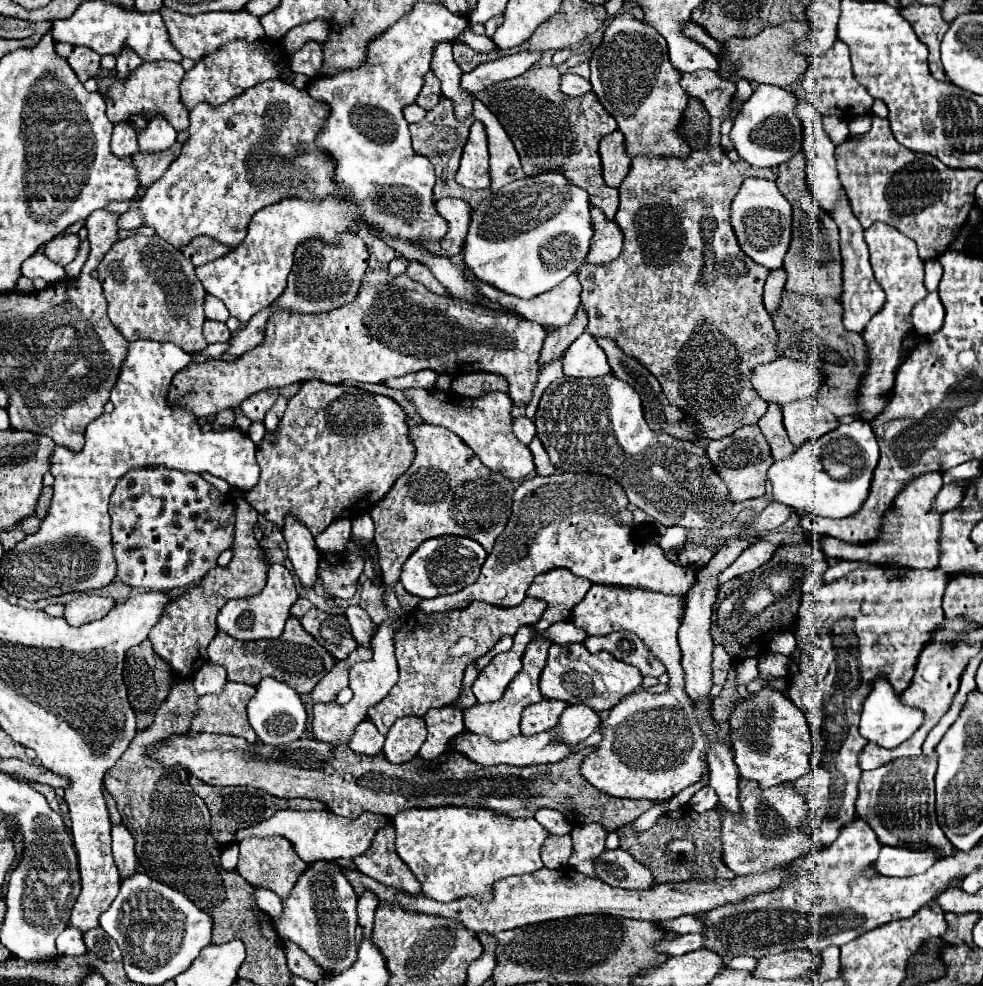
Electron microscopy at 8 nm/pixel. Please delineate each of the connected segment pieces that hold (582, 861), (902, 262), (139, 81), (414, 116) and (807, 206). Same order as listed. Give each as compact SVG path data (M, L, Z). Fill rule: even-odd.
M596 823L580 825L580 827L574 827L570 835L572 835L572 843L574 843L570 865L586 877L596 877L594 861L604 851L604 841L608 837L606 827L596 825Z
M874 223L864 231L864 241L870 249L870 265L876 275L876 281L882 285L886 293L886 303L884 307L868 321L868 325L862 331L862 337L868 347L868 369L864 373L864 381L858 385L858 409L856 409L856 419L860 421L874 421L886 405L890 403L890 397L894 393L894 381L898 367L902 365L900 355L902 355L902 341L914 331L914 325L910 321L912 307L928 295L924 287L924 263L918 257L916 243L902 235L898 229L886 225L886 223Z
M172 61L142 63L136 71L130 73L126 81L118 81L118 79L114 81L114 85L110 87L110 97L106 97L106 107L108 107L106 115L110 117L112 123L120 123L120 121L128 121L130 115L134 113L144 113L150 119L156 113L162 113L176 131L188 129L188 111L180 103L180 91L178 91L182 77L184 77L184 67L180 63L172 63Z
M416 103L408 105L406 109L402 109L402 113L404 113L404 117L406 117L408 123L418 123L418 121L422 121L424 115L426 115L426 111L424 111L420 105L416 105Z
M798 151L790 161L778 167L778 189L790 201L794 211L792 243L784 257L784 269L788 273L786 289L796 293L816 293L820 297L834 297L842 293L842 259L838 245L838 227L810 197L806 187L806 153Z

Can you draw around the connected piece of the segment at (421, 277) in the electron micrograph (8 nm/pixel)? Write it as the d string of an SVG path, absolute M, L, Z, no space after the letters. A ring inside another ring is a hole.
M410 261L408 269L406 269L406 275L412 277L414 281L422 283L426 289L430 289L430 291L436 293L436 295L448 295L446 287L442 287L440 281L436 281L436 277L430 273L430 269L424 267L424 265L418 263L418 261Z

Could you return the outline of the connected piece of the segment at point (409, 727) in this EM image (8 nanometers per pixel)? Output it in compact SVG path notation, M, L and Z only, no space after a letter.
M420 717L398 719L386 735L384 755L390 763L406 763L416 757L418 749L426 741L426 723Z

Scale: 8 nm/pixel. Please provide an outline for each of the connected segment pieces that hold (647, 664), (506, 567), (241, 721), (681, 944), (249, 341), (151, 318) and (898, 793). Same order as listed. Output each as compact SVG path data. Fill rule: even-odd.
M614 631L614 633L602 635L602 637L586 637L584 647L590 653L608 651L618 661L638 667L642 675L660 677L662 673L666 673L666 667L650 653L650 649L646 649L644 641L636 633Z
M558 473L550 477L532 477L516 487L514 505L510 521L504 533L498 537L492 553L478 579L452 595L440 595L434 599L424 599L418 603L422 613L444 613L466 609L474 601L484 601L498 607L514 607L524 601L526 591L536 575L546 573L556 567L566 567L578 577L590 579L592 583L602 585L622 585L622 587L644 587L648 591L660 591L666 595L686 595L694 583L694 569L674 565L664 557L664 551L658 545L638 545L632 541L632 513L628 511L628 497L622 485L610 477L594 473Z
M226 683L226 689L218 695L206 695L198 699L198 715L192 721L192 731L238 735L248 743L256 741L256 733L246 719L246 705L256 693L256 687L244 683Z
M692 933L692 935L678 935L674 939L656 941L654 949L666 957L676 957L676 955L684 955L684 953L690 953L702 947L704 947L704 937Z
M272 307L260 311L258 315L254 315L250 319L250 323L244 329L240 329L238 333L234 333L232 339L230 339L230 345L226 349L226 355L240 357L246 351L254 349L256 345L260 345L264 341L264 325L266 325L266 321L270 317L270 311L272 311Z
M158 235L120 239L104 255L98 273L108 301L108 317L128 341L170 341L190 355L196 355L208 345L202 335L206 321L202 283L196 277L194 265L174 245L162 241Z
M936 753L918 755L908 759L890 761L878 769L864 771L858 785L856 813L862 817L876 833L882 845L890 847L910 847L910 849L938 849L942 857L954 853L954 847L936 823L934 807L934 773L936 773Z

